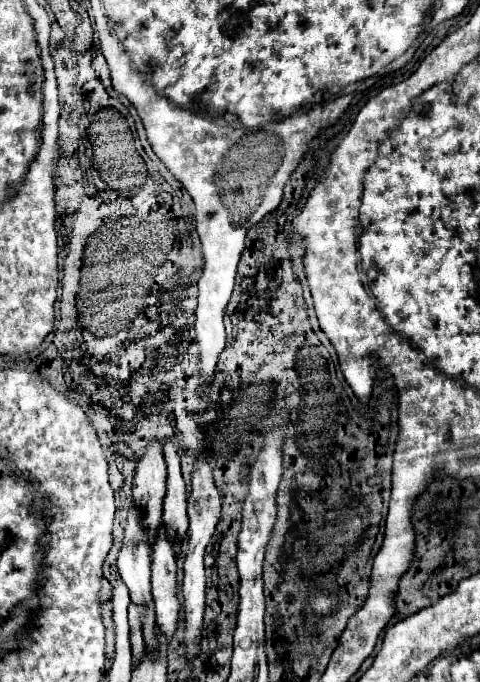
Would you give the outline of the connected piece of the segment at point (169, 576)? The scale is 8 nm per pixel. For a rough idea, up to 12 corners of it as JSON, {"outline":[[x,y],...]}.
{"outline":[[160,528],[152,546],[156,624],[172,640],[180,620],[174,548]]}

